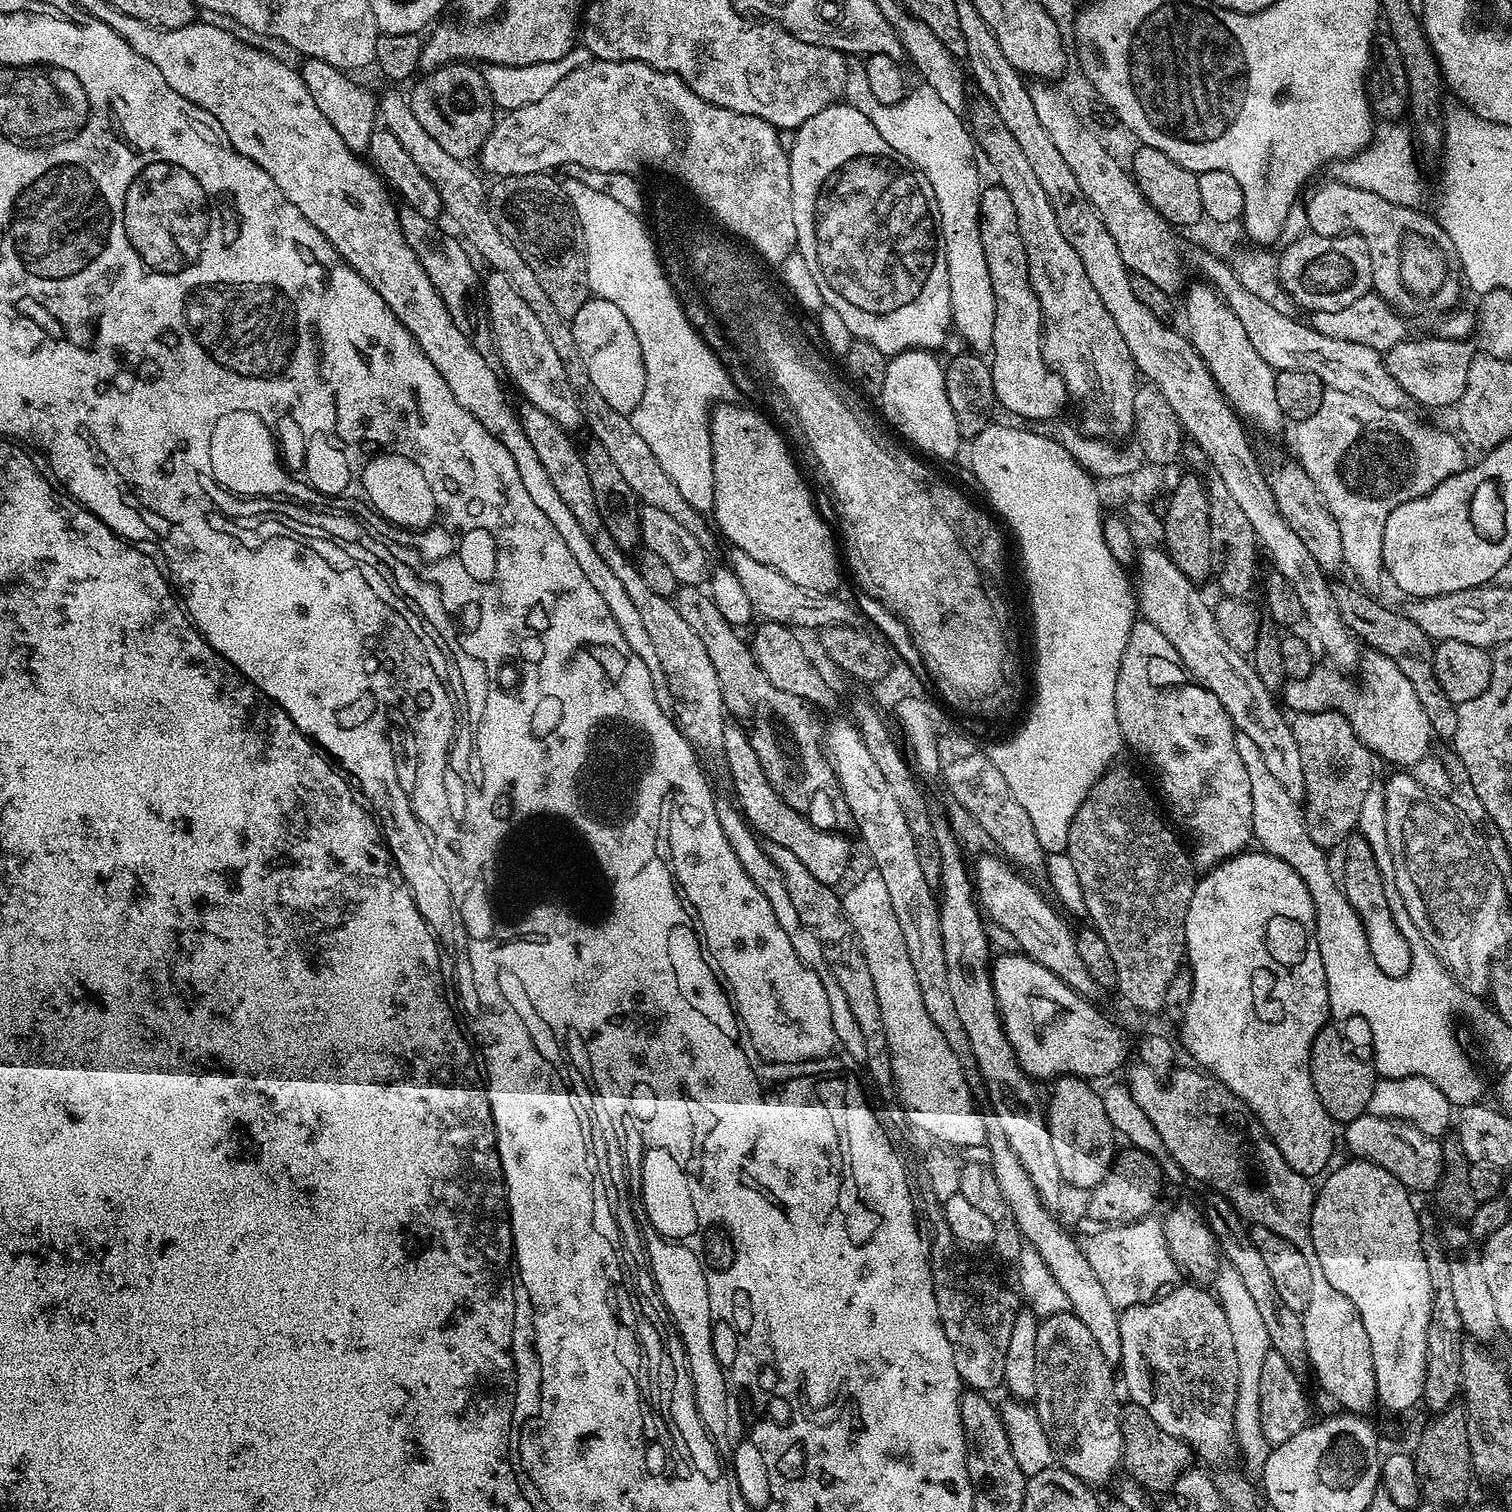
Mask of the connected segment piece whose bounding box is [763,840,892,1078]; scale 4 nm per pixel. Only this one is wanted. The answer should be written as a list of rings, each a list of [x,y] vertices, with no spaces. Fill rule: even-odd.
[[[764,840],[763,845],[774,866],[778,866],[782,882],[786,882],[786,890],[790,894],[790,902],[794,902],[794,910],[798,910],[798,918],[814,933],[818,942],[822,942],[824,961],[834,974],[840,996],[848,1003],[848,1012],[864,1039],[864,1056],[868,1059],[869,1074],[891,1077],[892,1055],[886,1042],[886,1030],[882,1026],[882,1006],[878,1006],[878,994],[874,992],[874,978],[870,976],[870,966],[866,966],[856,934],[844,916],[844,906],[838,892],[836,896],[837,889],[831,884],[818,882],[818,878],[814,878],[814,874],[810,874],[806,865],[792,851],[786,850],[786,846],[778,846],[769,840]]]

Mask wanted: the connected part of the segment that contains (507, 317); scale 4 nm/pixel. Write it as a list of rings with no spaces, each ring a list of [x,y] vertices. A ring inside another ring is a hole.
[[[493,270],[488,274],[488,281],[485,284],[483,281],[482,284],[484,304],[488,307],[486,323],[492,328],[492,337],[496,339],[496,353],[500,356],[503,375],[508,375],[516,383],[517,390],[525,396],[523,399],[527,403],[549,415],[558,426],[565,430],[573,430],[578,426],[580,428],[582,417],[578,392],[568,381],[564,364],[546,338],[537,315],[510,288],[502,274]]]

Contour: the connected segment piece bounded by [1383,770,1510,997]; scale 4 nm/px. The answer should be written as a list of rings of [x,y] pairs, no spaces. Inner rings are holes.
[[[1396,770],[1393,773],[1389,780],[1383,781],[1383,785],[1386,838],[1393,858],[1394,884],[1400,891],[1398,899],[1427,942],[1431,955],[1451,972],[1465,992],[1473,997],[1480,996],[1489,991],[1492,969],[1498,960],[1496,955],[1508,944],[1510,898],[1506,894],[1502,874],[1498,874],[1498,866],[1490,862],[1490,854],[1471,832],[1470,826],[1465,824],[1449,797],[1422,790],[1422,786],[1418,786],[1418,782],[1407,771]]]

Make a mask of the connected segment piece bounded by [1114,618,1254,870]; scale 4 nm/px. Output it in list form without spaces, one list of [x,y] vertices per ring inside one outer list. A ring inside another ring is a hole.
[[[1143,618],[1133,623],[1128,635],[1116,679],[1114,706],[1125,745],[1148,756],[1149,762],[1160,771],[1160,784],[1164,787],[1164,796],[1168,799],[1168,808],[1172,811],[1173,818],[1200,843],[1196,852],[1194,848],[1194,863],[1197,869],[1214,868],[1223,860],[1245,851],[1254,840],[1254,802],[1252,779],[1246,770],[1245,756],[1238,754],[1238,731],[1222,702],[1218,702],[1218,698],[1214,698],[1214,694],[1206,690],[1203,684],[1197,684],[1189,677],[1187,670],[1180,663],[1178,650],[1174,650],[1170,642],[1166,642],[1165,636],[1158,631],[1158,626]]]

